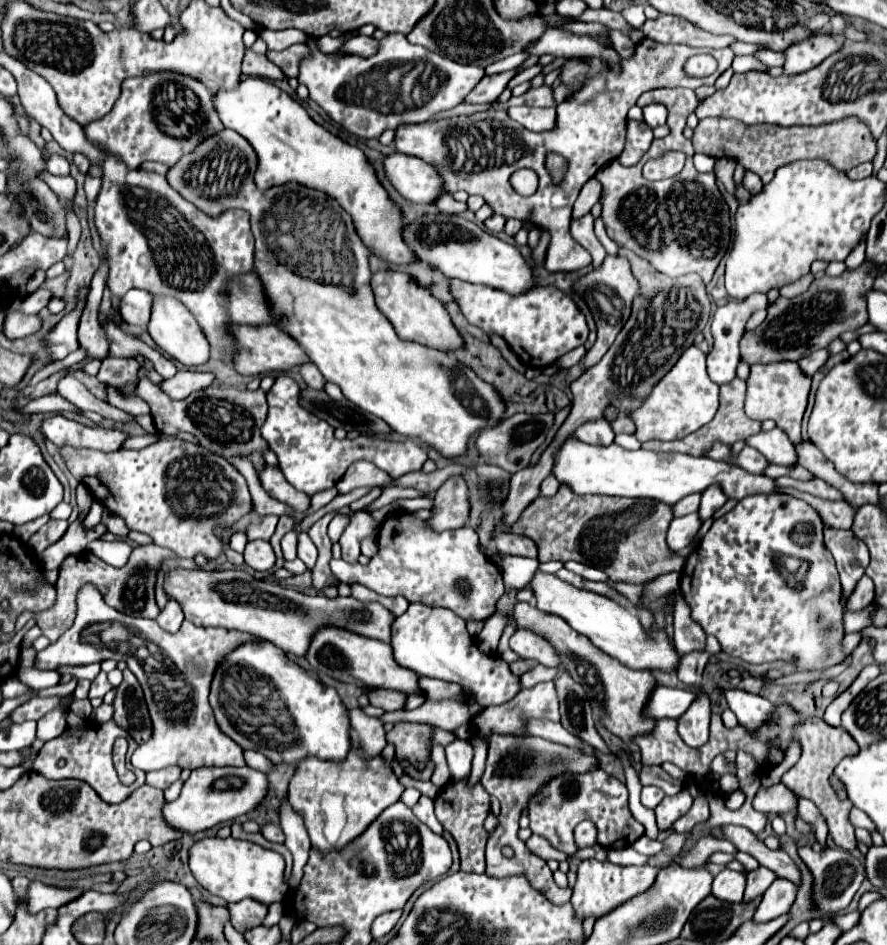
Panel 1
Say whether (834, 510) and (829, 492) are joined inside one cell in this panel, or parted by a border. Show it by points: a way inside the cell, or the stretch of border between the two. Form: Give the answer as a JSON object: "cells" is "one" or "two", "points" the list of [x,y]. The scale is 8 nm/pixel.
{"cells":"two","points":[[779,488],[794,487],[799,491],[807,492],[811,495],[816,495],[818,498],[833,501],[842,500]]}

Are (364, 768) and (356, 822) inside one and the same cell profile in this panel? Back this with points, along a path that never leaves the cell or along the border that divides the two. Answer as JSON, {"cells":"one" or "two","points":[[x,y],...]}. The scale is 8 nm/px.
{"cells":"one","points":[[361,822]]}

